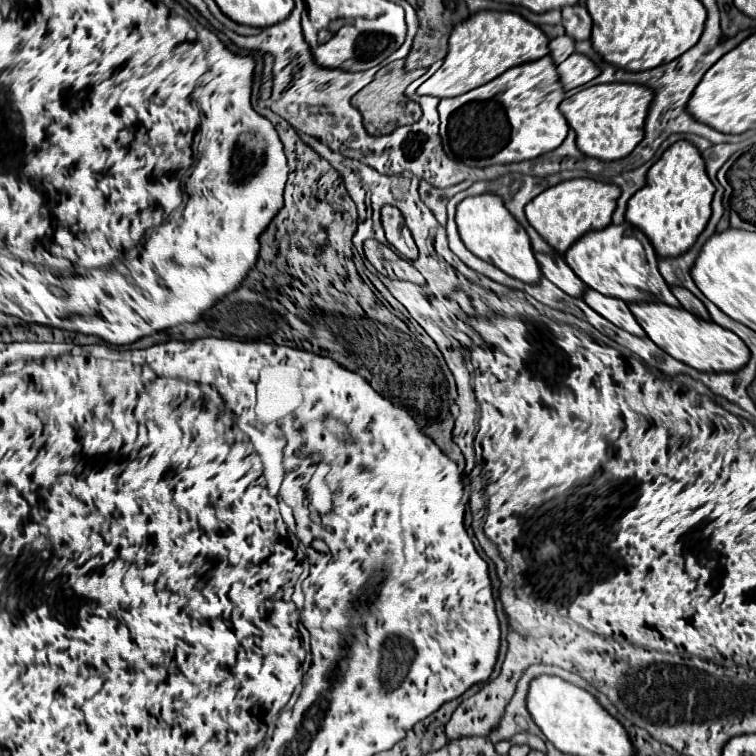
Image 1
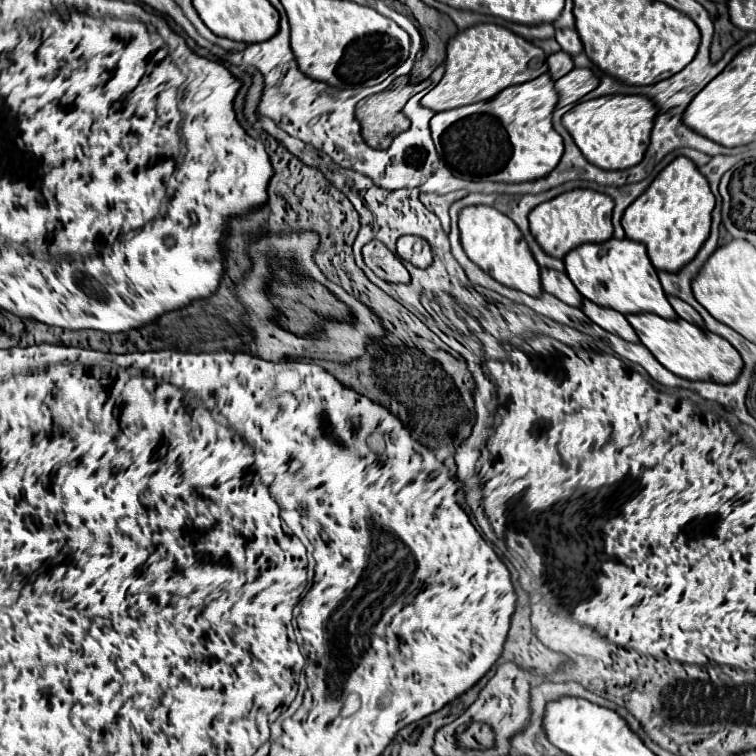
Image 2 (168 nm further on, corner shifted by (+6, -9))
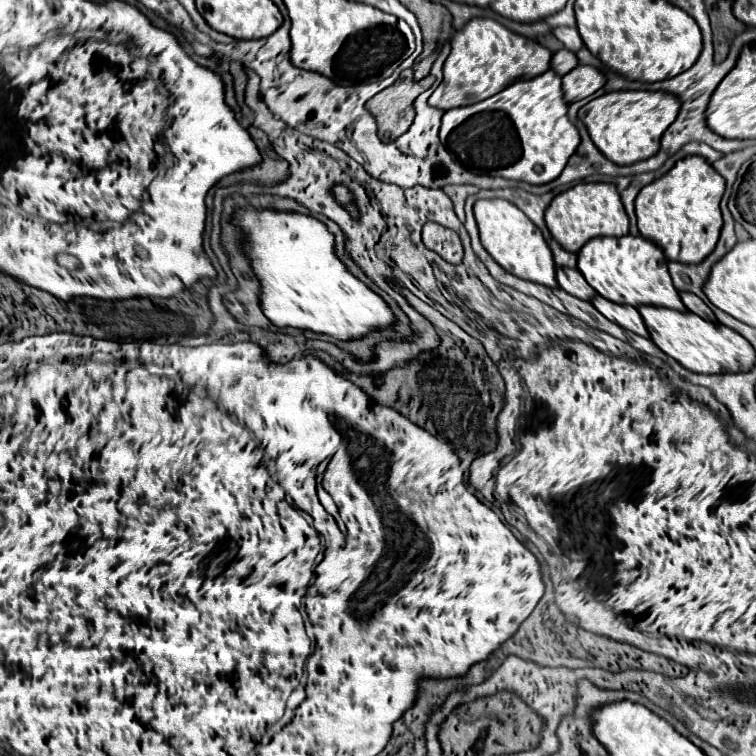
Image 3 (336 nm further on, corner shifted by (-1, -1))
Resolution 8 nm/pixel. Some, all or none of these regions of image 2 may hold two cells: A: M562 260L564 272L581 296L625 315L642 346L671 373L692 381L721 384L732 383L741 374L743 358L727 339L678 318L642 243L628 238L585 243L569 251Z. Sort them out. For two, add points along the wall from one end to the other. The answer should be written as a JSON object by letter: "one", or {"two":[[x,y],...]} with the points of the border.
{"A":{"two":[[626,316],[629,313],[646,311],[668,319],[678,318]]}}

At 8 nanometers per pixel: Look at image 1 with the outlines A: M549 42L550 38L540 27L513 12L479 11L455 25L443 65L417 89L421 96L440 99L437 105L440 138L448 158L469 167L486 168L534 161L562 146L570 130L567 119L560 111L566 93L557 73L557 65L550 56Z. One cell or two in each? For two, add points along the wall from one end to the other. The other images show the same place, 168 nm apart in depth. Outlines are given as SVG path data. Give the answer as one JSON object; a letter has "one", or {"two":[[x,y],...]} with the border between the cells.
{"A":{"two":[[549,55],[509,67],[487,83],[483,83],[478,87],[453,97],[440,99]]}}

